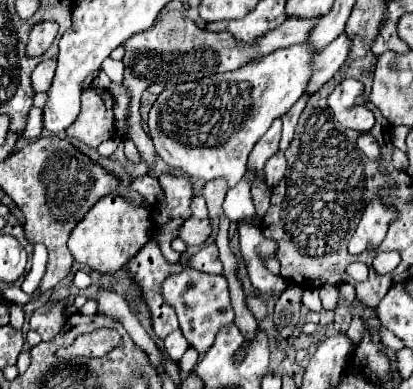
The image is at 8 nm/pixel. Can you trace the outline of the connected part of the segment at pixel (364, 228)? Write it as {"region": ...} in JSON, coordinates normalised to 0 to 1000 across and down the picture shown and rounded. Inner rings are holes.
{"region":[[[903,514],[874,555],[874,571],[845,622],[845,648],[850,648],[850,638],[864,653],[874,653],[884,643],[918,638],[937,602],[947,560],[952,560],[952,540],[932,535],[918,514]]]}

